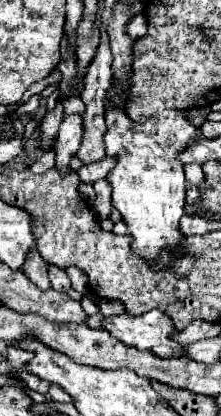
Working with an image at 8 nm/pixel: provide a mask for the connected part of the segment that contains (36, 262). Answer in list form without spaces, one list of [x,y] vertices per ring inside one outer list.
[[[33,250],[27,260],[29,260],[29,262],[25,262],[25,266],[23,266],[21,270],[23,270],[23,272],[29,276],[29,280],[31,280],[33,284],[37,284],[41,290],[49,290],[51,284],[49,284],[49,276],[47,276],[47,262],[43,262],[43,258],[41,258],[41,254],[39,254],[37,250]]]

